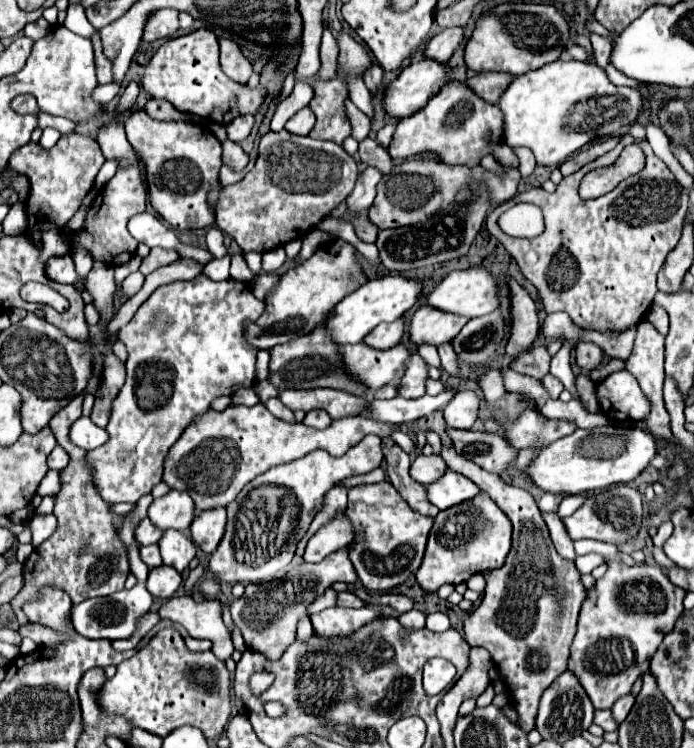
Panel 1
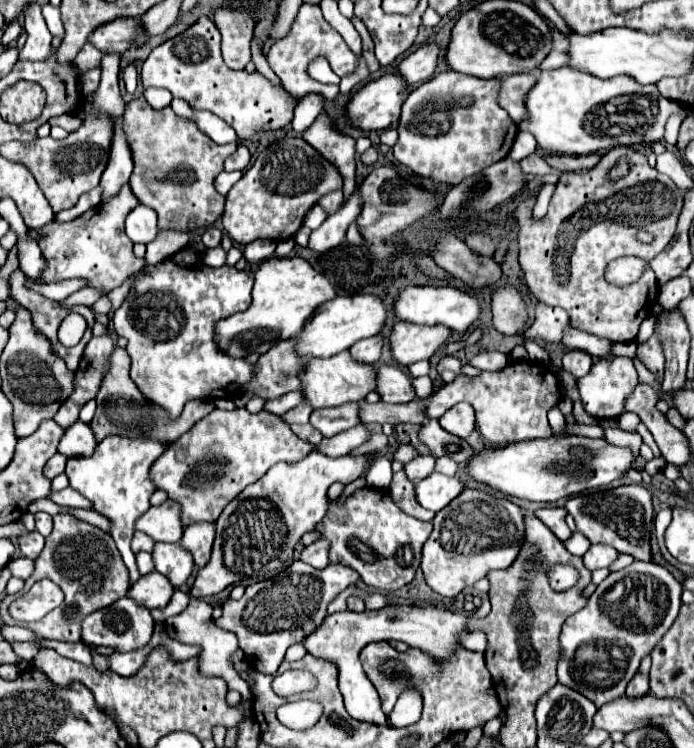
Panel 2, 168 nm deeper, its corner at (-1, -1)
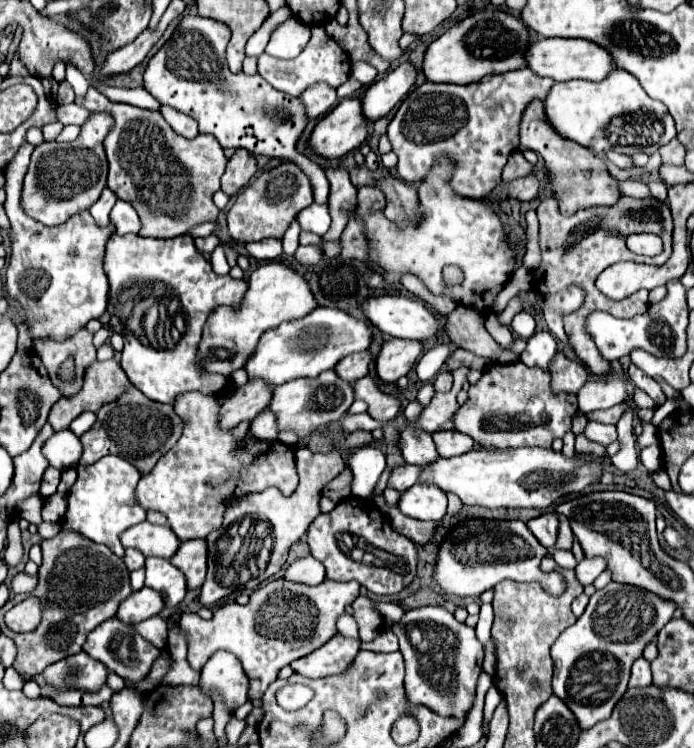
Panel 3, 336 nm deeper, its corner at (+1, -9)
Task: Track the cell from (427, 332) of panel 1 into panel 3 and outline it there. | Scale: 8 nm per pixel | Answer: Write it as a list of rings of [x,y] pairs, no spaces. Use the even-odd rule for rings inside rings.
[[[388,339],[376,359],[376,373],[384,383],[394,383],[414,367],[424,353],[420,341],[414,339]]]

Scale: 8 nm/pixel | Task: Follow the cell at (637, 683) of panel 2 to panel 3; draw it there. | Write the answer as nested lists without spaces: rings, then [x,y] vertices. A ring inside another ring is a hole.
[[[640,657],[632,665],[632,677],[630,677],[630,685],[628,687],[648,687],[650,683],[652,683],[650,663],[644,657]]]

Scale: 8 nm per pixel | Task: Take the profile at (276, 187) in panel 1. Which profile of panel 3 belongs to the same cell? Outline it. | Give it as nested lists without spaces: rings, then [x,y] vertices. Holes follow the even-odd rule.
[[[282,161],[278,167],[270,169],[270,171],[262,171],[260,175],[256,175],[236,197],[236,203],[232,205],[232,209],[228,211],[228,233],[236,243],[254,243],[254,241],[262,241],[266,237],[276,237],[282,239],[286,229],[290,227],[290,223],[296,219],[296,215],[306,209],[308,205],[314,203],[314,195],[312,195],[312,185],[310,185],[310,177],[292,161]]]

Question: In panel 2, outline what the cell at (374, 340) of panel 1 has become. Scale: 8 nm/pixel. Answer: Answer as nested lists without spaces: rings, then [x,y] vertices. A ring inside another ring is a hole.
[[[382,335],[360,339],[358,343],[354,343],[354,347],[350,347],[350,355],[354,357],[354,361],[366,365],[374,365],[380,359],[380,351],[382,351]]]

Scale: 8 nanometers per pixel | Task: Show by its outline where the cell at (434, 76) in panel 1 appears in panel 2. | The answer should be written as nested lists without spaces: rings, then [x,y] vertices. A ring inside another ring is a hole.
[[[386,73],[376,81],[362,85],[346,105],[346,119],[360,131],[382,131],[398,121],[400,107],[406,99],[406,83]]]

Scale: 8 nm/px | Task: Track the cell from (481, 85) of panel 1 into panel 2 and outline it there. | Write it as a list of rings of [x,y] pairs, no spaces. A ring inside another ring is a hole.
[[[532,73],[526,75],[508,75],[502,81],[500,87],[500,107],[504,107],[508,111],[508,115],[512,117],[512,121],[520,123],[522,119],[526,119],[526,91],[530,91],[530,87],[534,87],[536,77]]]

